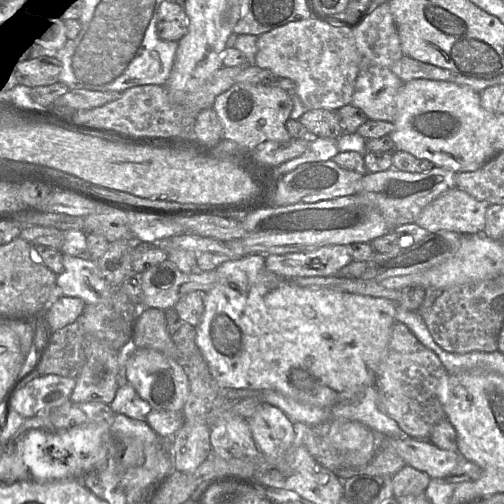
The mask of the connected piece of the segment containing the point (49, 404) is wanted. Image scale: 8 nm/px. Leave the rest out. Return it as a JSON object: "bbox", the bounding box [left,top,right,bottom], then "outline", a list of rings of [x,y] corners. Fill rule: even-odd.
{"bbox":[10,376,76,418],"outline":[[[39,376],[14,388],[10,398],[11,409],[25,418],[33,417],[39,411],[52,411],[70,400],[76,383],[76,377]]]}

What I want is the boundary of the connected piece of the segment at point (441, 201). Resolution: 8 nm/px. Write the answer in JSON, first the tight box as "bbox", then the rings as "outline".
{"bbox":[415,188,489,234],"outline":[[[459,188],[438,196],[423,208],[415,223],[429,233],[449,230],[460,234],[482,233],[489,204]]]}

